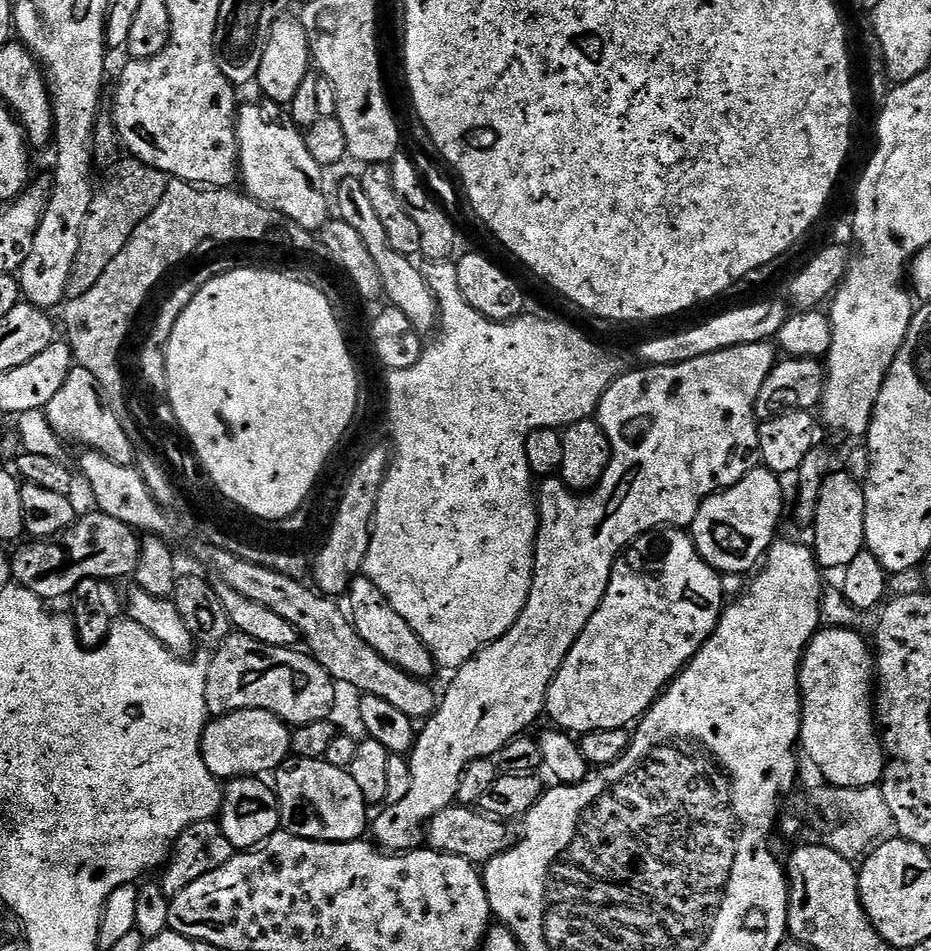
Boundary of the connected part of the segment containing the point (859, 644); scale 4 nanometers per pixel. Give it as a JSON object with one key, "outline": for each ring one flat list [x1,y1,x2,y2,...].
{"outline":[[821,627,812,637,804,657,800,663,800,744,803,755,814,758,814,766,822,770,825,781,833,788,874,788,884,779,884,746,881,733,878,731,878,721,874,715,874,652,868,644,856,632,848,628]]}

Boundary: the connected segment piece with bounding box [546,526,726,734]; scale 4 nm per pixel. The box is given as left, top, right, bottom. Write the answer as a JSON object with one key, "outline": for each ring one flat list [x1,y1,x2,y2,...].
{"outline":[[665,526,651,532,642,533,637,540,633,540,627,548,621,552,616,565,612,567,612,577,608,583,606,594,594,610,594,618,586,622,586,630,574,642,570,654,566,654,566,662,558,670,554,682,548,687,548,707,546,709,547,719,552,719,557,729,569,734,583,734,594,730,614,730,615,728,628,728,635,725,640,717,652,707,661,692,679,676,681,670,688,665,698,654,698,650,712,637,712,631,716,629,716,623,720,621,720,613,726,607,724,600,724,584,721,573,715,572,706,561,698,554,691,535,683,528]]}

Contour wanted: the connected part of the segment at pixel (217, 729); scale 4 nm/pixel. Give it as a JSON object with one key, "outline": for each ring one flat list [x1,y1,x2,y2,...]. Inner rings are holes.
{"outline":[[238,710,209,719,204,728,200,749,202,758,216,779,221,782,236,777,263,777,263,772,275,773,292,752,293,729,270,710]]}

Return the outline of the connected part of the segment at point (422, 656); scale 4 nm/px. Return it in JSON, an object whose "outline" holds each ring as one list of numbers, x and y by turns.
{"outline":[[361,574,356,577,356,581,348,587,347,600,346,611,358,634,369,646,378,650,378,654,382,654,386,662,398,666,398,670,406,674,421,678,431,677,431,672,437,671,437,662,422,638,418,638,414,630,410,630,410,622,406,622,406,618,402,618,402,614,398,614,398,610,390,606,386,594,382,594,382,590,378,590,378,586,374,586,374,582,367,576]]}

